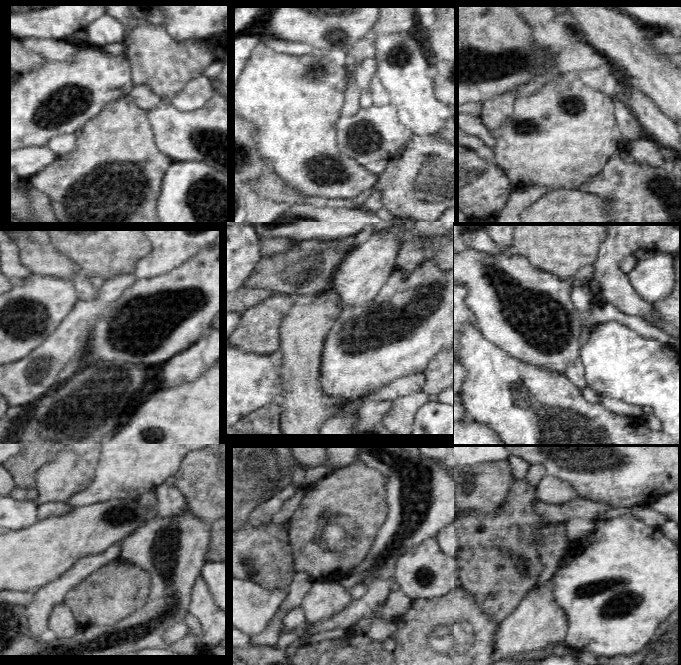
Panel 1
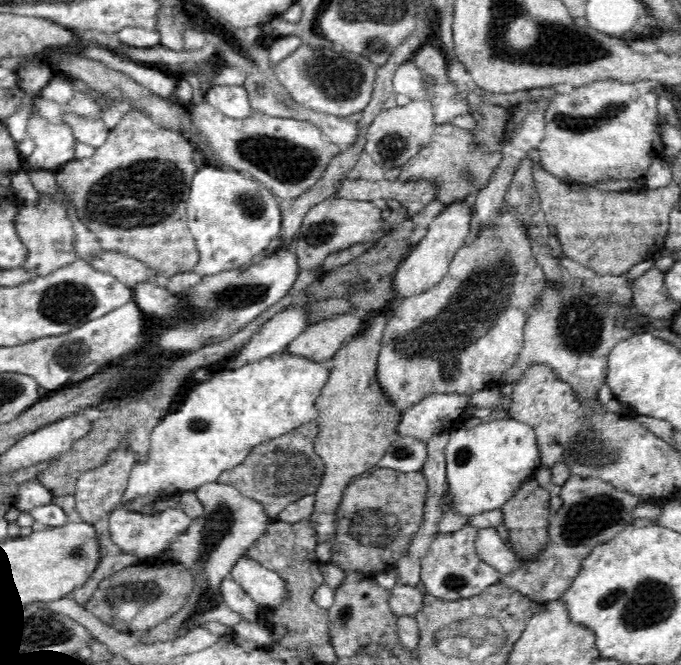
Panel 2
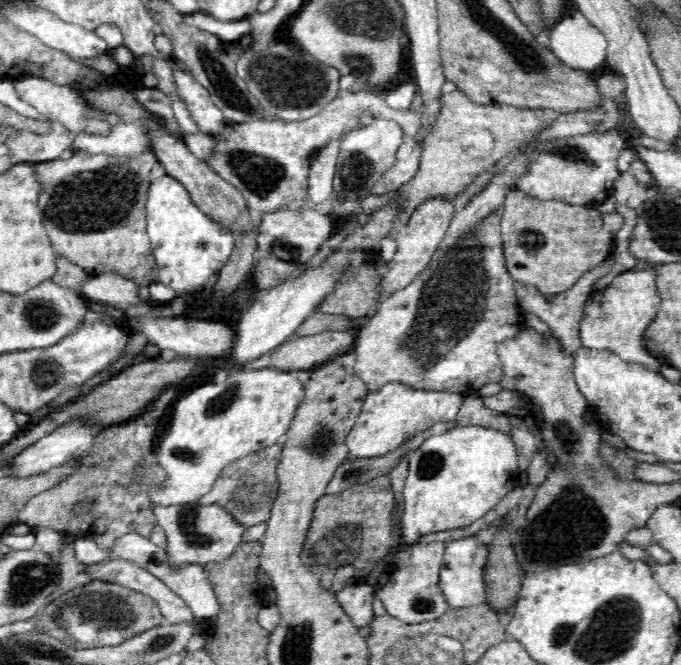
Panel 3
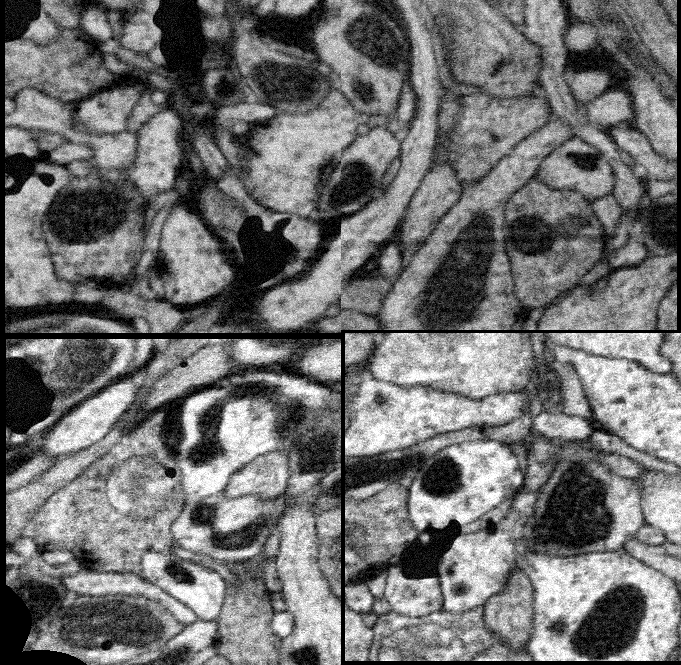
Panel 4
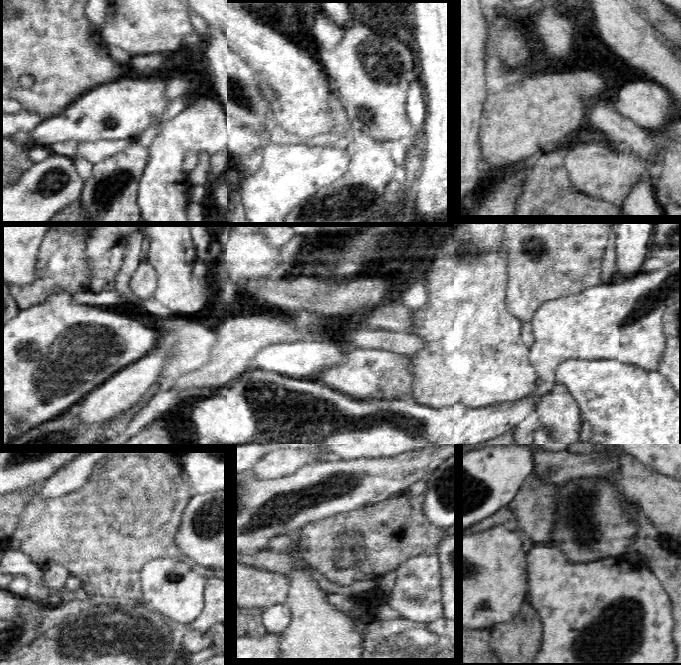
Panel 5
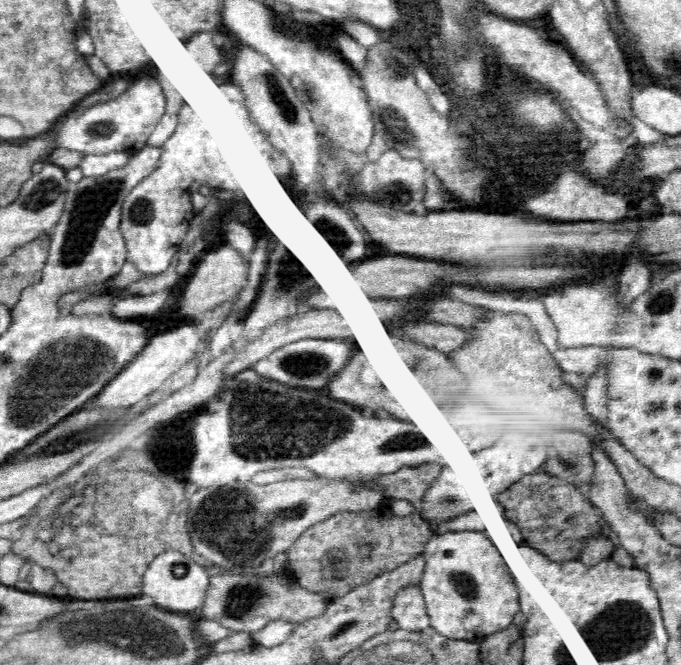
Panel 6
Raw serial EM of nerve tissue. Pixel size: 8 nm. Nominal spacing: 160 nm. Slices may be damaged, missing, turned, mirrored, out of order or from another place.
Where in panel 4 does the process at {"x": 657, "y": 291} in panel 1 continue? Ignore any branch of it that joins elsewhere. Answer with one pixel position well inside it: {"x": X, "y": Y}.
{"x": 617, "y": 319}

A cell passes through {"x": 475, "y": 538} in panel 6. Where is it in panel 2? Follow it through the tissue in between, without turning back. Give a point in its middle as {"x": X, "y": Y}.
{"x": 489, "y": 546}

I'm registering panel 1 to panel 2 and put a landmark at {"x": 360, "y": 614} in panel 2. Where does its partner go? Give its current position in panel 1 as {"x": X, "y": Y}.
{"x": 330, "y": 624}

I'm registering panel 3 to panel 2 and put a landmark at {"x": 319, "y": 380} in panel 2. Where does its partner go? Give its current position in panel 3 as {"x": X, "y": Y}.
{"x": 287, "y": 391}

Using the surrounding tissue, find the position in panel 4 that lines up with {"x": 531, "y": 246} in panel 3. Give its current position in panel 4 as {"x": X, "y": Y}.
{"x": 529, "y": 239}

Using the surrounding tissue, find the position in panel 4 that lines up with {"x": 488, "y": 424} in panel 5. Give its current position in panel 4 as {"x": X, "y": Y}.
{"x": 493, "y": 418}

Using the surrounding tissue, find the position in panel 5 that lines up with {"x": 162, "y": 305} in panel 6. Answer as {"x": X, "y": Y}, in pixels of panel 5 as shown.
{"x": 173, "y": 303}

